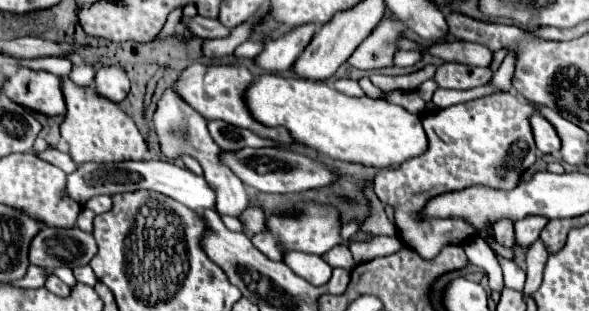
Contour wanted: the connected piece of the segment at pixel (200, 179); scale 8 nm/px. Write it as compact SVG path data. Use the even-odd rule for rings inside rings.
M142 160L142 162L120 162L120 164L80 164L72 176L66 176L68 180L68 194L76 196L80 204L86 204L88 198L98 196L98 194L118 194L118 192L128 192L128 190L156 190L166 196L172 196L174 200L182 202L184 206L192 210L206 210L216 206L216 192L214 188L206 182L204 176L198 176L190 172L188 168L180 168L172 162L162 162L162 160Z

